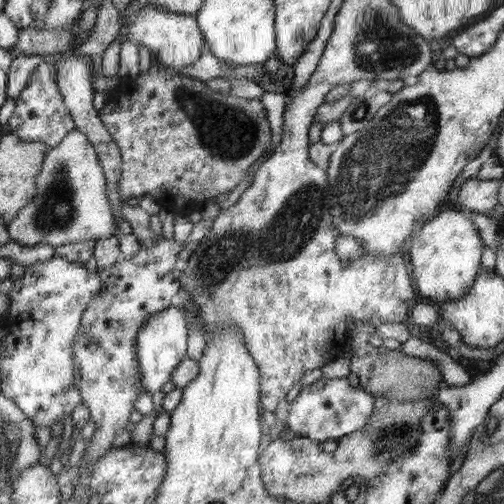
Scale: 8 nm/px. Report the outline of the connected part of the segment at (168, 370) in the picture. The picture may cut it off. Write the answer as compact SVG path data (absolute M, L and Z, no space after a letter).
M180 304L169 307L163 312L153 315L142 328L136 340L136 360L139 361L141 386L144 392L152 394L160 391L164 384L170 382L178 366L187 357L188 313Z

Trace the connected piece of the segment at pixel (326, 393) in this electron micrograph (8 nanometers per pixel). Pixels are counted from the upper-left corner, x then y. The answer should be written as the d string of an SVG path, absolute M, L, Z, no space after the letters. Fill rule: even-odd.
M320 378L314 384L302 388L302 391L289 404L287 426L297 435L306 439L338 440L352 432L359 431L370 422L375 411L375 396L368 393L361 386L350 386L347 378L328 379Z

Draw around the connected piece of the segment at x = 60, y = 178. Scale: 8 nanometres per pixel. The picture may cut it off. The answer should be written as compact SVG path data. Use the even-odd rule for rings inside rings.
M75 128L64 137L62 143L47 152L43 172L38 178L37 194L32 202L24 206L14 223L9 224L12 239L25 247L48 244L56 249L82 241L96 241L116 236L115 209L107 195L107 177L103 171L95 146L82 130Z

